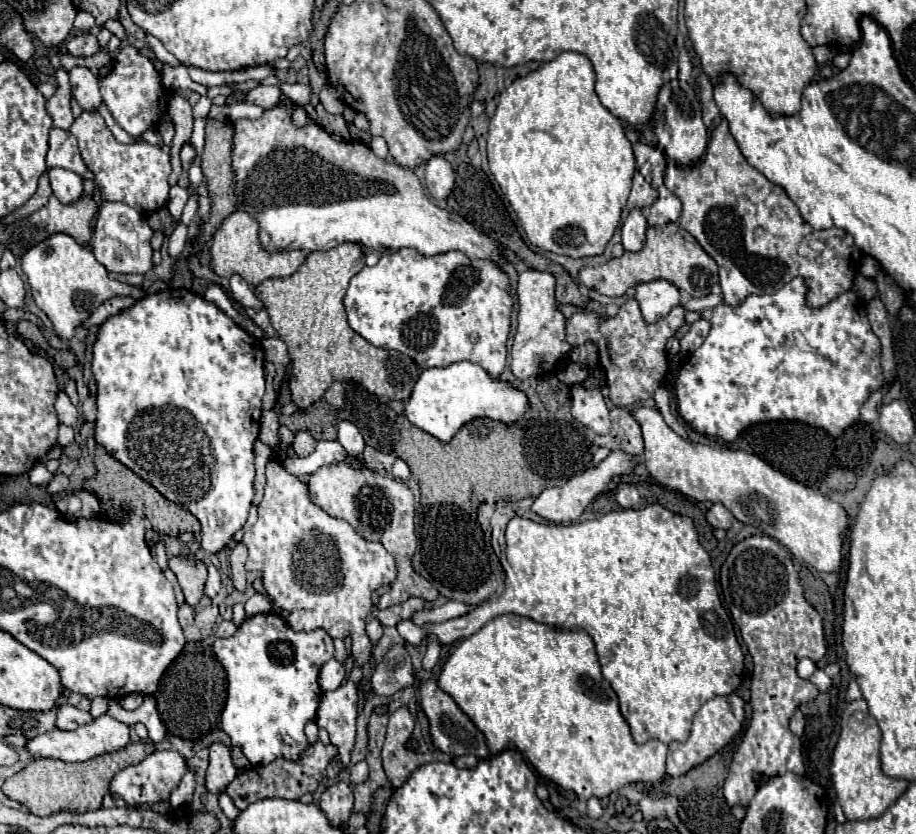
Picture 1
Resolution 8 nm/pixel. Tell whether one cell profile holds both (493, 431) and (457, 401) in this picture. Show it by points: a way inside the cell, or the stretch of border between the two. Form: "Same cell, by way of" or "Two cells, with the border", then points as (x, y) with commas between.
Two cells, with the border (444, 442), (451, 442), (456, 432), (462, 426), (476, 418), (488, 417), (492, 418), (492, 420), (499, 420), (504, 424), (513, 424), (524, 416)

